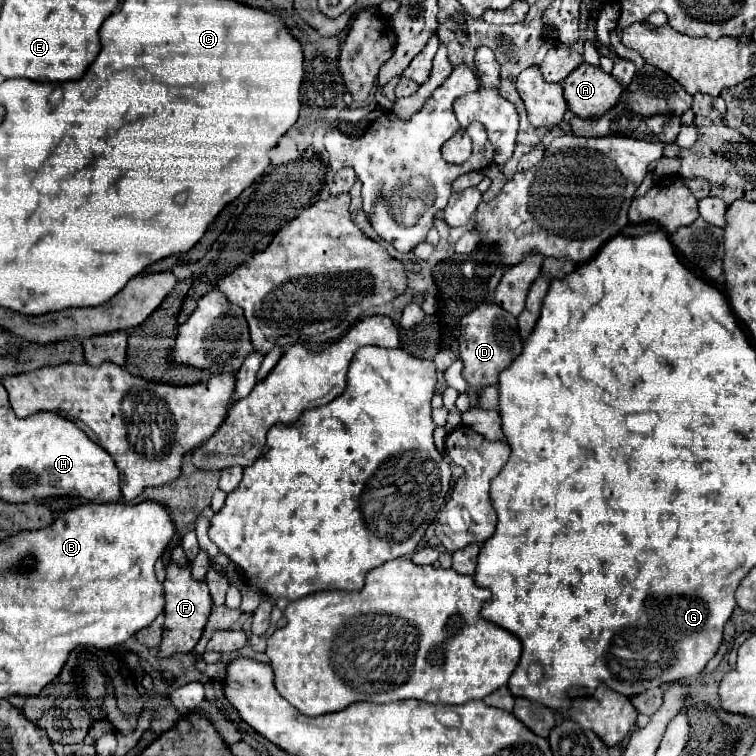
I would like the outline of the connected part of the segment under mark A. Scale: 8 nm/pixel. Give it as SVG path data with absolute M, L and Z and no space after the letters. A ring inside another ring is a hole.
M583 62L565 78L563 96L577 118L601 118L617 104L621 84L601 68Z

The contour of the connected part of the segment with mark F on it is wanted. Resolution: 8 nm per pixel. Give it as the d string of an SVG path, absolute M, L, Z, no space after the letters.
M169 562L167 578L163 586L165 586L165 624L163 624L163 640L157 650L157 658L167 658L175 652L191 652L203 634L203 628L207 624L213 606L205 580L195 580L191 576L189 564L179 566L175 562Z

